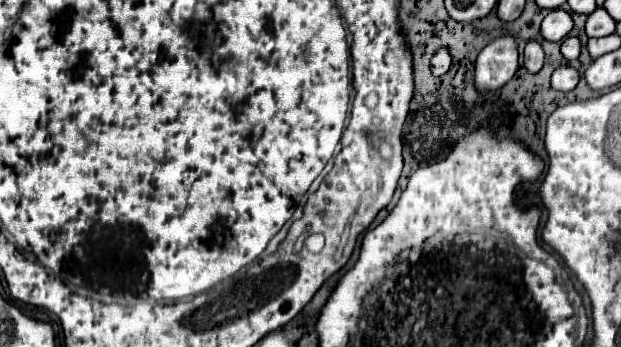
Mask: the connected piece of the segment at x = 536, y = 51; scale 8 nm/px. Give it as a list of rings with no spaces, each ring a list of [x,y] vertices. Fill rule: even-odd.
[[[528,42],[524,48],[524,66],[530,74],[536,74],[544,64],[544,52],[538,42]]]

